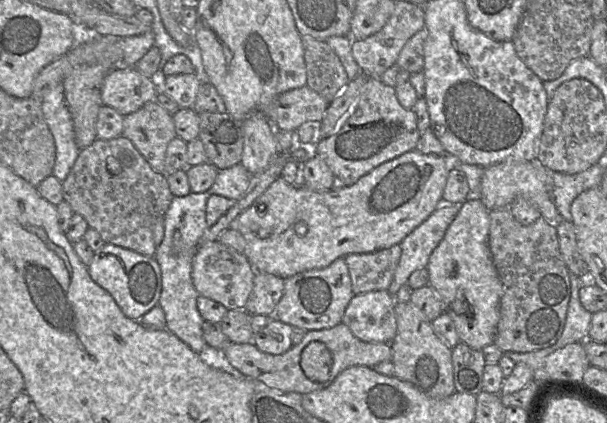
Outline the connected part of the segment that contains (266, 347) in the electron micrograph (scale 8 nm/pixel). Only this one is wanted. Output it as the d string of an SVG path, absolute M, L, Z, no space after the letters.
M272 317L269 323L253 336L252 342L262 352L279 355L292 347L293 327Z

